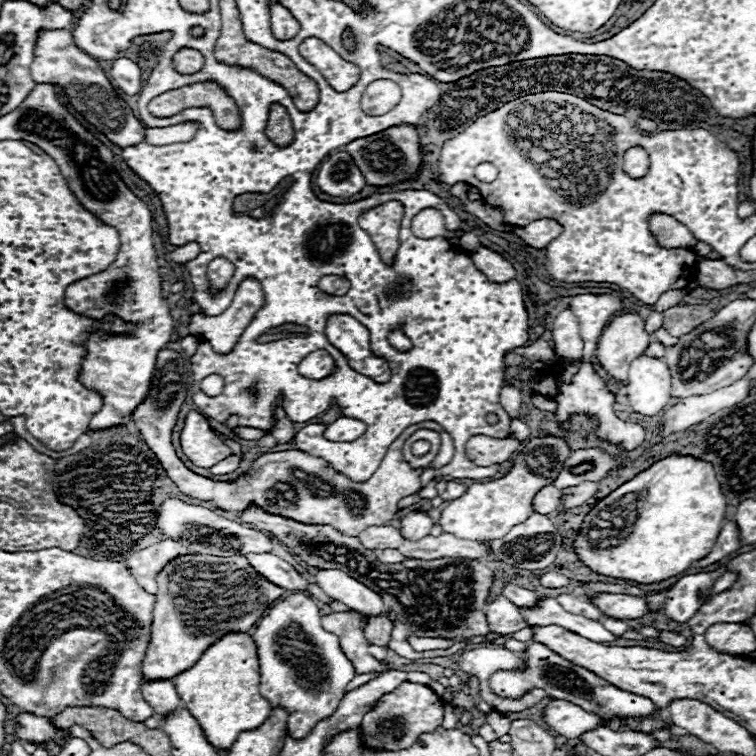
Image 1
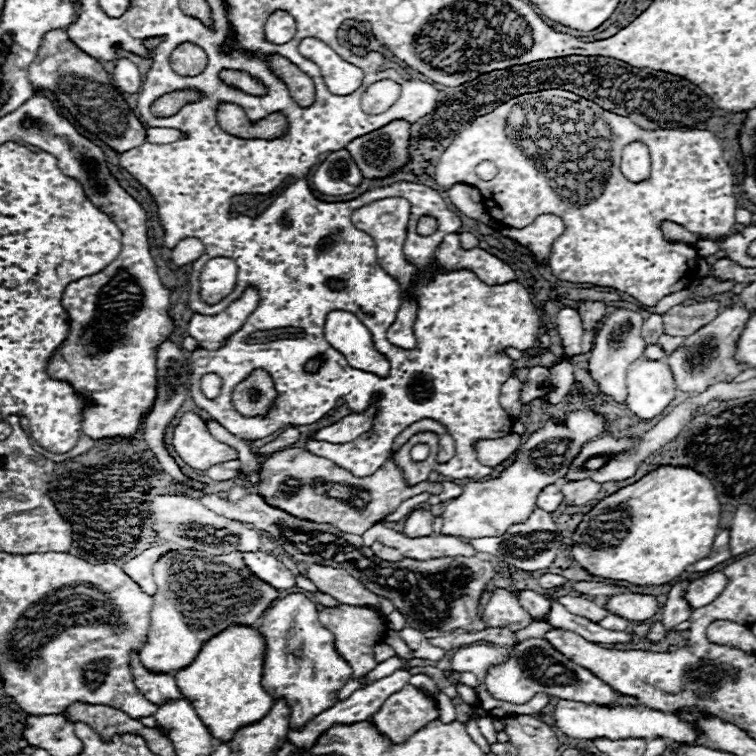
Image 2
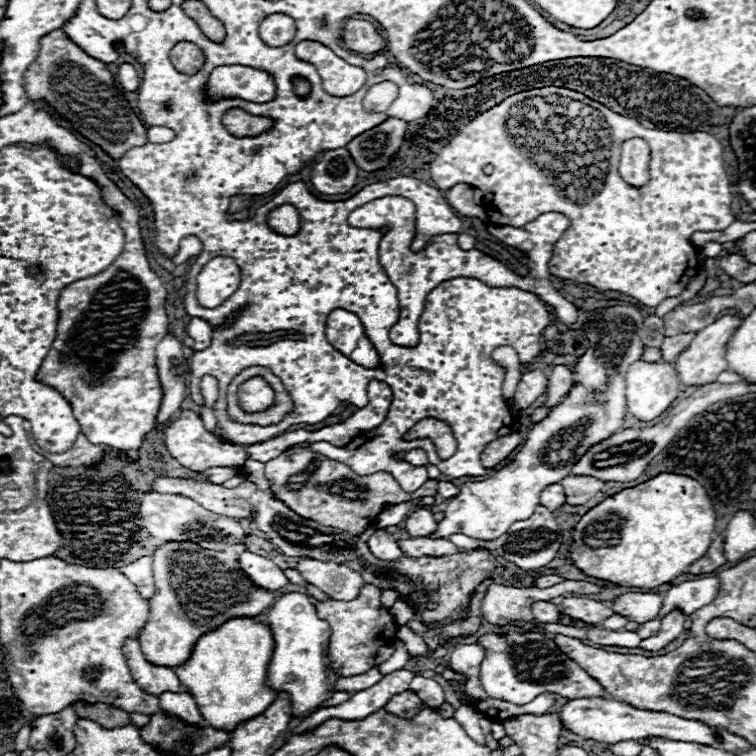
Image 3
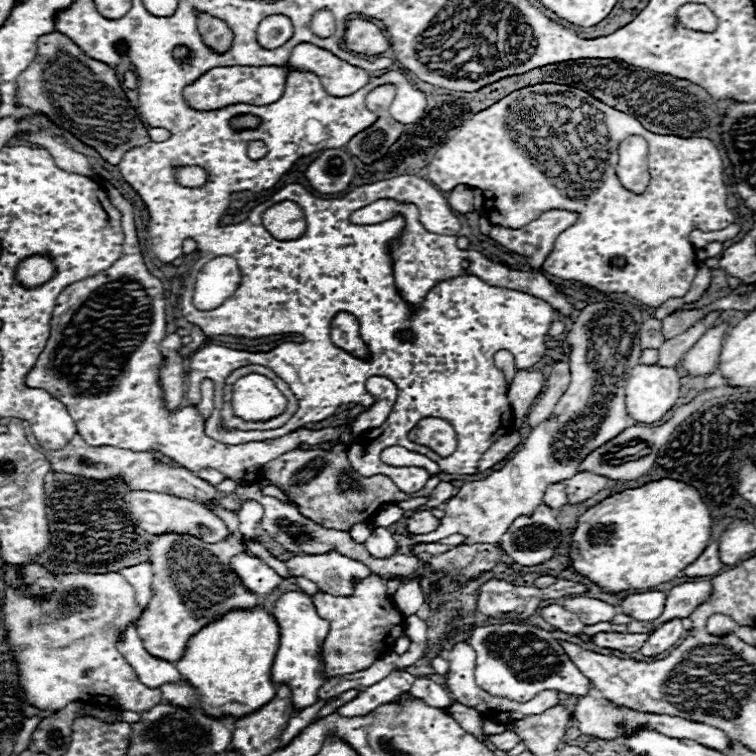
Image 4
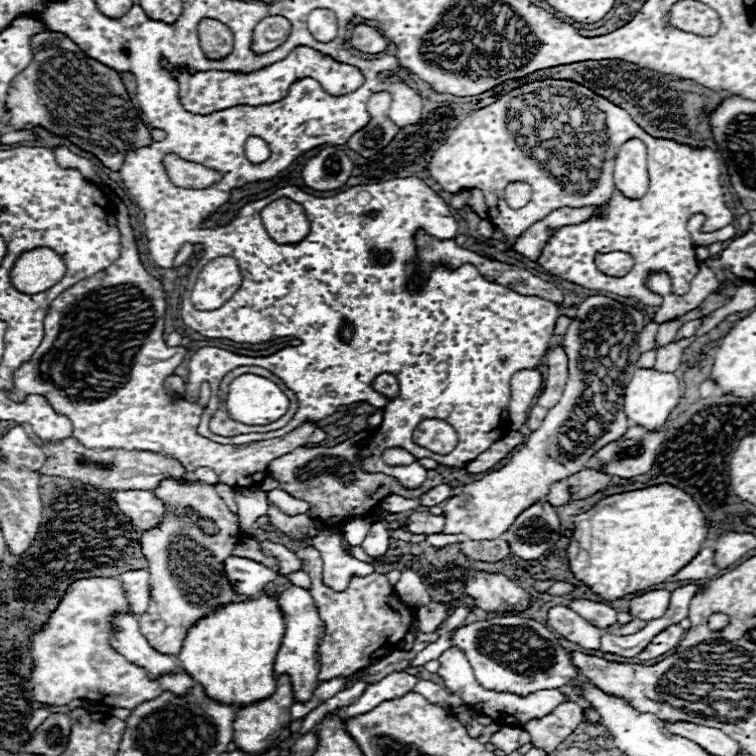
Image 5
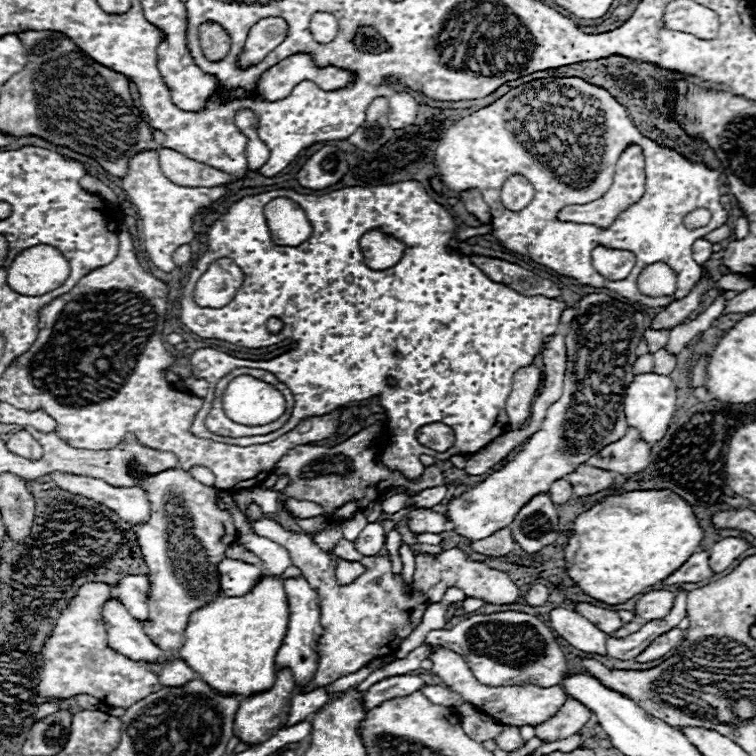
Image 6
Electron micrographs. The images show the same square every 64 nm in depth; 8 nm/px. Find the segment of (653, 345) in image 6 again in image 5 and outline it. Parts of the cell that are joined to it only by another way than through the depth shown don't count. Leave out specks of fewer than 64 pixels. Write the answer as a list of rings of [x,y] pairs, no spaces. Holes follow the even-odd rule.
[[[672,320],[672,322],[660,324],[658,336],[656,336],[656,348],[662,348],[662,346],[670,344],[672,338],[674,338],[674,334],[676,334],[676,330],[680,328],[680,324],[682,324],[682,320]]]

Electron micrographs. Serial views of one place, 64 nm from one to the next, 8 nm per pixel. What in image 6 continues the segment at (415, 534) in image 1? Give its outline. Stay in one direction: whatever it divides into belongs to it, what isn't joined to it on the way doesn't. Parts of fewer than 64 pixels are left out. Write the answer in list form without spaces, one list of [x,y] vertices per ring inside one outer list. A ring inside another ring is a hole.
[[[416,508],[408,514],[408,528],[414,534],[422,534],[422,532],[440,534],[444,532],[444,526],[446,526],[446,516],[430,508]]]

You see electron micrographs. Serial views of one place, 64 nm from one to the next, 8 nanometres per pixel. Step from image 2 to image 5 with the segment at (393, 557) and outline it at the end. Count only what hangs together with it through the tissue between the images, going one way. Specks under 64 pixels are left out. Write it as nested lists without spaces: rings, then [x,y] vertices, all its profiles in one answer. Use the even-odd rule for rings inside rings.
[[[374,522],[374,524],[370,526],[364,542],[362,542],[360,546],[362,546],[362,550],[364,550],[368,556],[372,556],[372,558],[382,556],[382,554],[390,548],[390,532],[384,528],[384,524]]]

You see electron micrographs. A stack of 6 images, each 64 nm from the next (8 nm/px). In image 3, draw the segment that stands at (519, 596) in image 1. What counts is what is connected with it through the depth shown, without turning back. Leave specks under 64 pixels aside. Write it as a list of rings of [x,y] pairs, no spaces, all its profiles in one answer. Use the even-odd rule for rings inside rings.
[[[534,602],[532,610],[534,610],[534,618],[538,622],[544,622],[544,624],[564,624],[564,626],[572,626],[574,624],[574,620],[568,614],[564,614],[560,610],[560,606],[556,606],[552,602]]]

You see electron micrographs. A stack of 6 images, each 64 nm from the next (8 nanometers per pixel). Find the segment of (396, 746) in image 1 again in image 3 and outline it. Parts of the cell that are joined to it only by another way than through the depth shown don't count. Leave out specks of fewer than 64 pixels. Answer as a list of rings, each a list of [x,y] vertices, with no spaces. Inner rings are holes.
[[[406,690],[402,692],[400,696],[394,696],[388,704],[386,704],[386,710],[388,712],[394,712],[396,716],[402,716],[402,718],[410,718],[416,714],[416,710],[422,706],[422,700],[412,692],[412,690]]]

